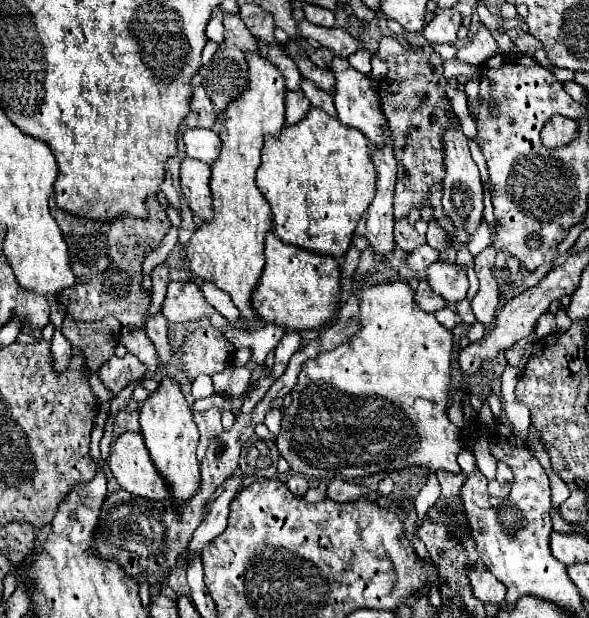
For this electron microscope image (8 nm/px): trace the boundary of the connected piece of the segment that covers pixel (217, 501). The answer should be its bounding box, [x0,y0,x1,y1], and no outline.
[185,469,241,561]

